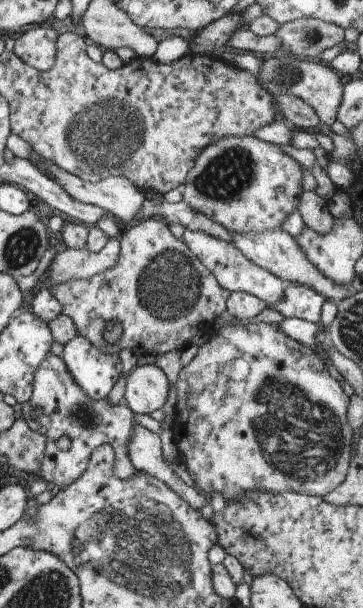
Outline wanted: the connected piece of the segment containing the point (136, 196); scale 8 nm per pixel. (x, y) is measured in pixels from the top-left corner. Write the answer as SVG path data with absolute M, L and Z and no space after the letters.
M39 157L38 160L40 161L39 171L45 175L45 178L56 182L72 199L83 204L99 207L122 223L129 223L140 215L140 210L145 201L144 193L132 186L126 178L110 176L101 179L99 182L83 182L75 175L67 174L63 169L51 164L48 160L39 159Z

